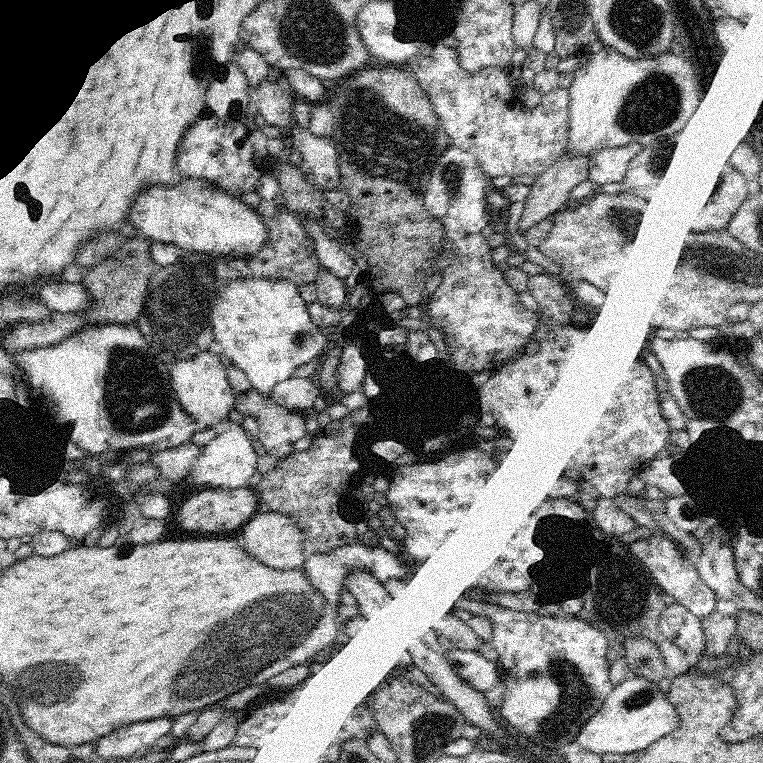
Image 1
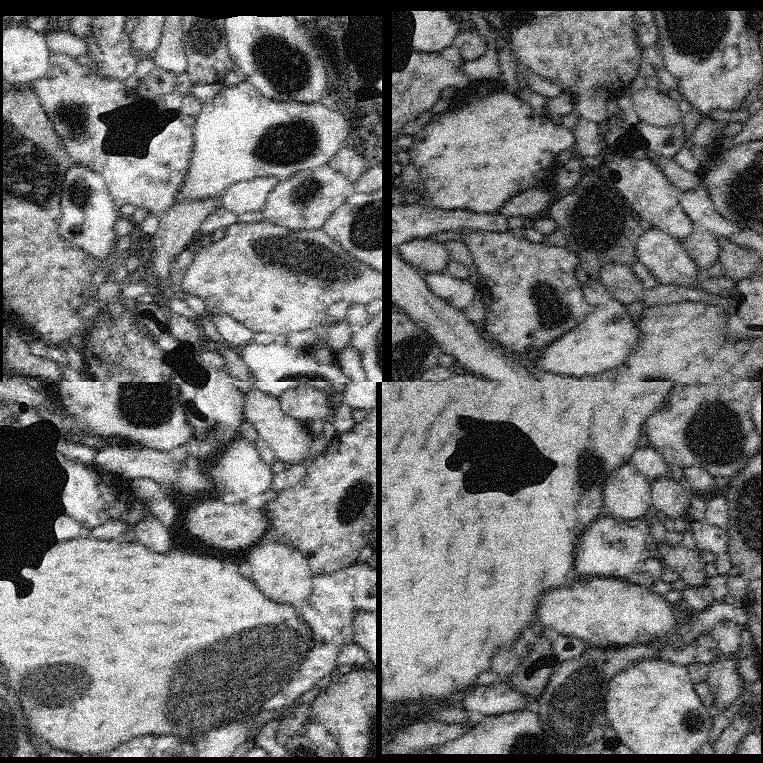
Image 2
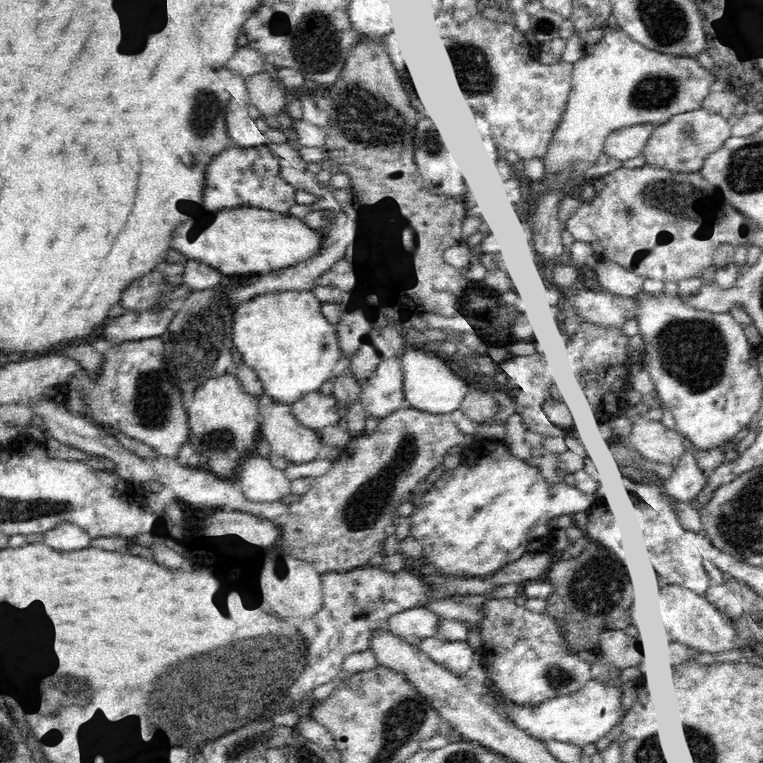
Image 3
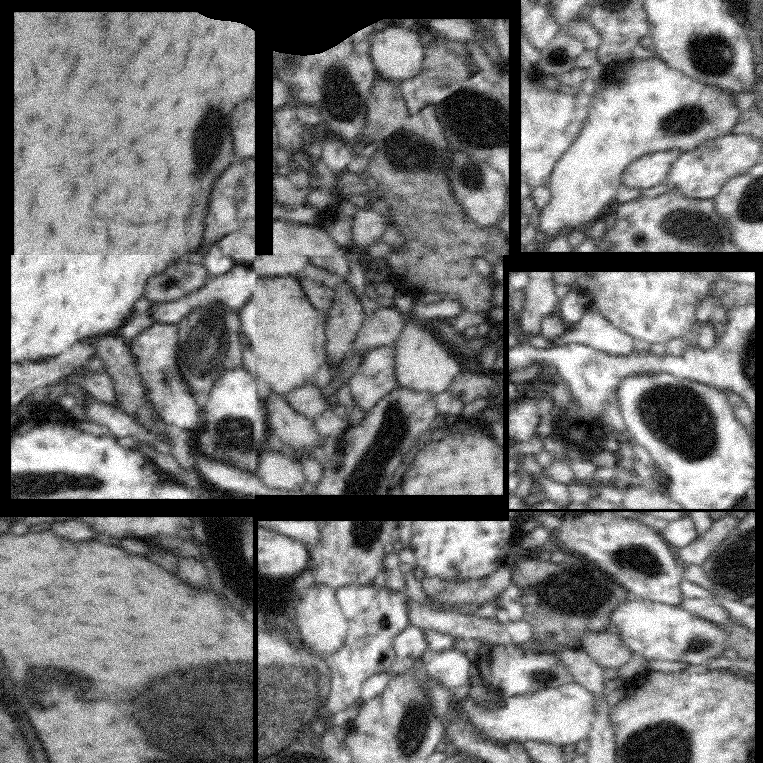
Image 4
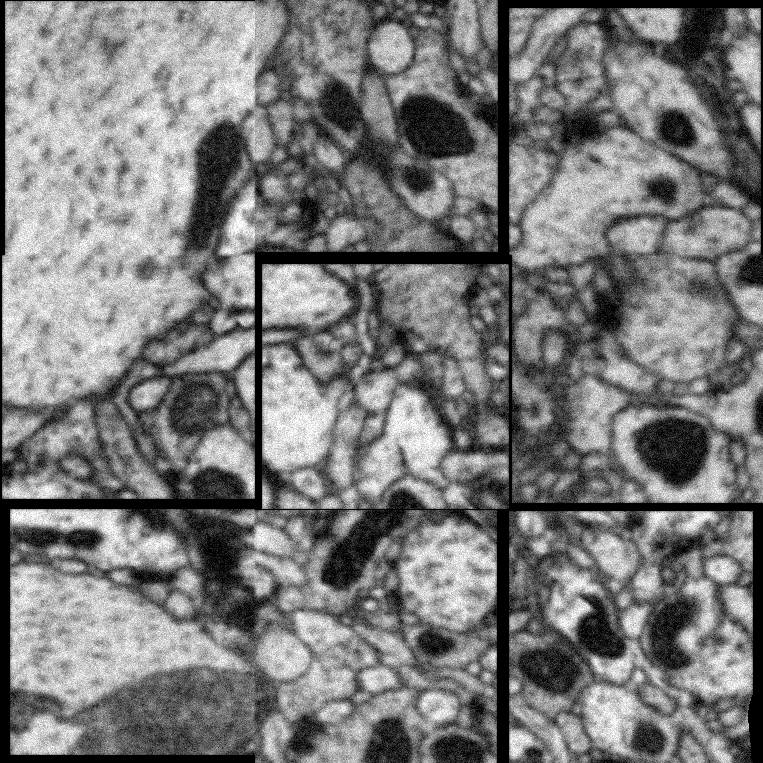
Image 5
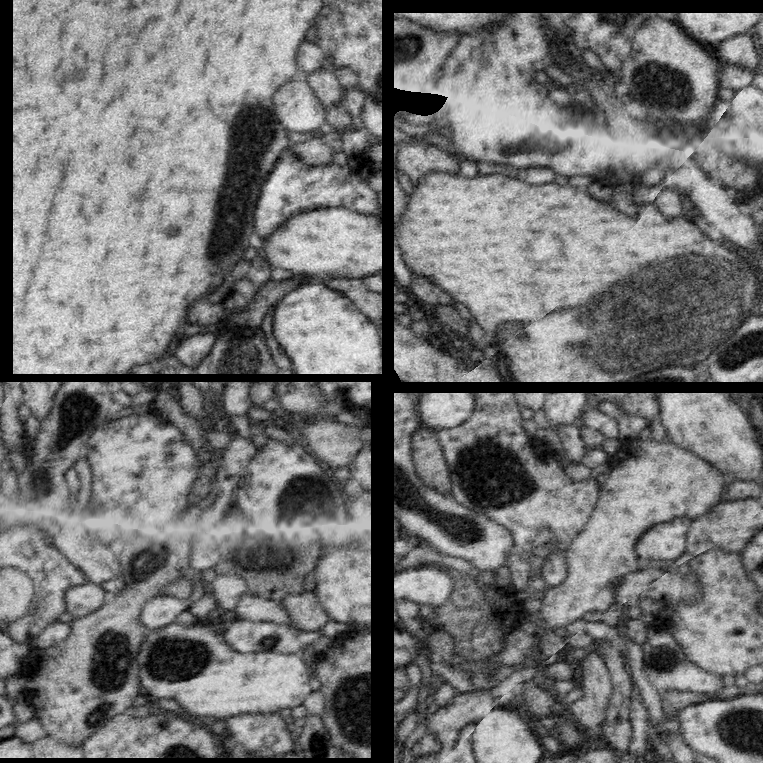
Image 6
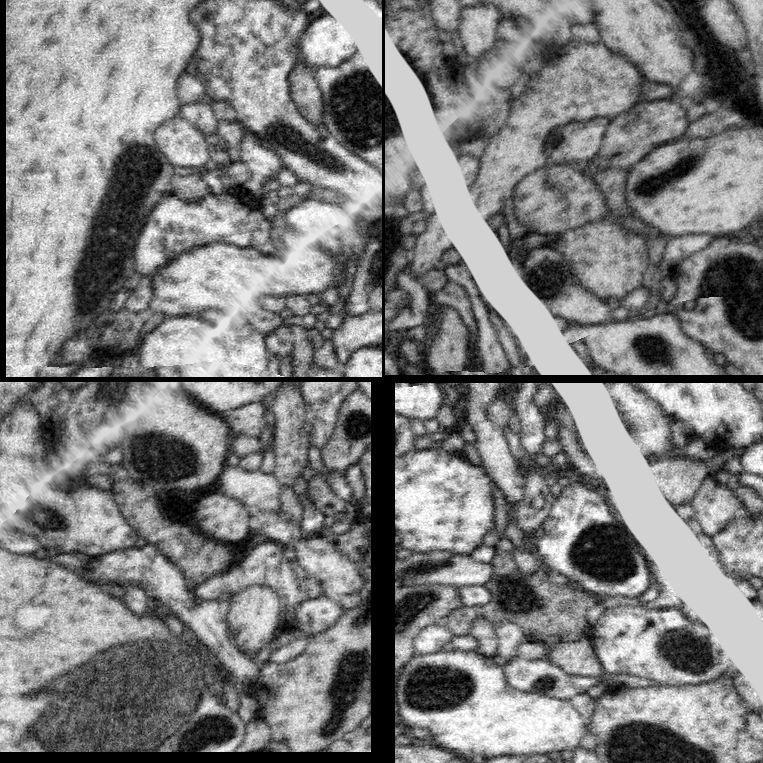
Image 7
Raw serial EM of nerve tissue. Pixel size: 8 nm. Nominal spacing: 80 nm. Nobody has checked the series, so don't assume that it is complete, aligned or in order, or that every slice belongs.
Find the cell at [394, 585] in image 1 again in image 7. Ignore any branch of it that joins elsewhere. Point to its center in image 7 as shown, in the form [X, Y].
[315, 617]

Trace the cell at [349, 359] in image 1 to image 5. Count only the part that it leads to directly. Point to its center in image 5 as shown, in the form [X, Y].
[381, 463]

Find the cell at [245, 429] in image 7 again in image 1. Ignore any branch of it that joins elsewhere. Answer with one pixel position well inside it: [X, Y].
[293, 393]

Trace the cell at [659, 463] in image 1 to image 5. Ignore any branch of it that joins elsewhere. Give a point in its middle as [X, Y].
[614, 556]

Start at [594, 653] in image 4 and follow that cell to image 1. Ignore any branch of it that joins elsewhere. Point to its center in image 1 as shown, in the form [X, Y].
[644, 658]

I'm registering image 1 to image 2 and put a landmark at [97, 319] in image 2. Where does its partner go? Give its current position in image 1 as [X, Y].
[454, 284]

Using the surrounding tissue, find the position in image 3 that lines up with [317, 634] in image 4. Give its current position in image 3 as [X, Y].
[287, 611]

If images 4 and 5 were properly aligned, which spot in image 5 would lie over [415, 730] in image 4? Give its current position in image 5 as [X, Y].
[390, 762]

